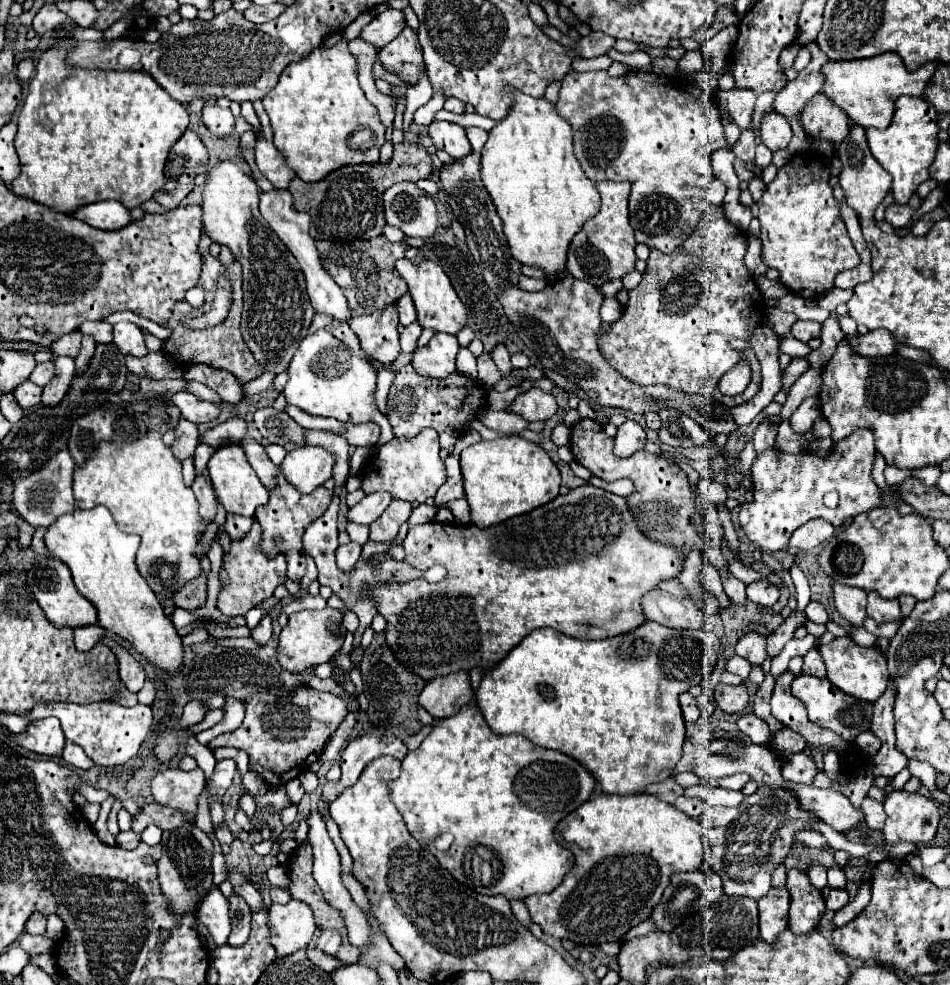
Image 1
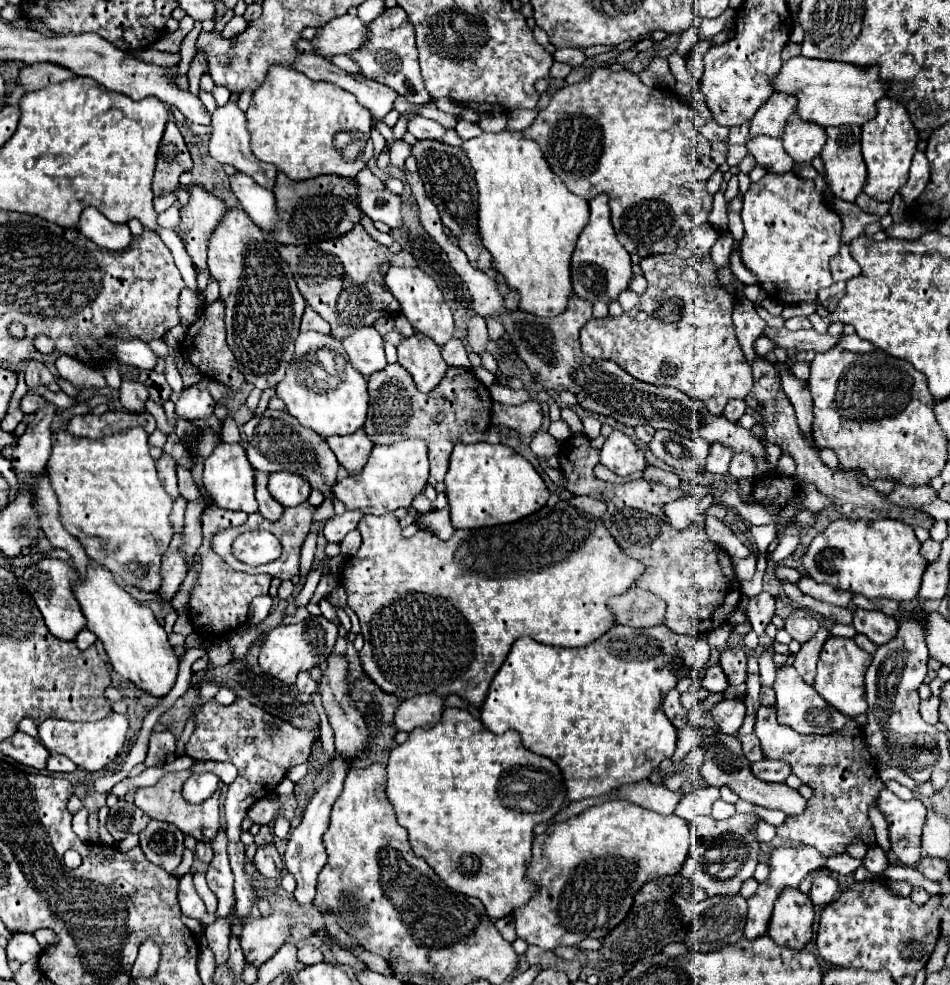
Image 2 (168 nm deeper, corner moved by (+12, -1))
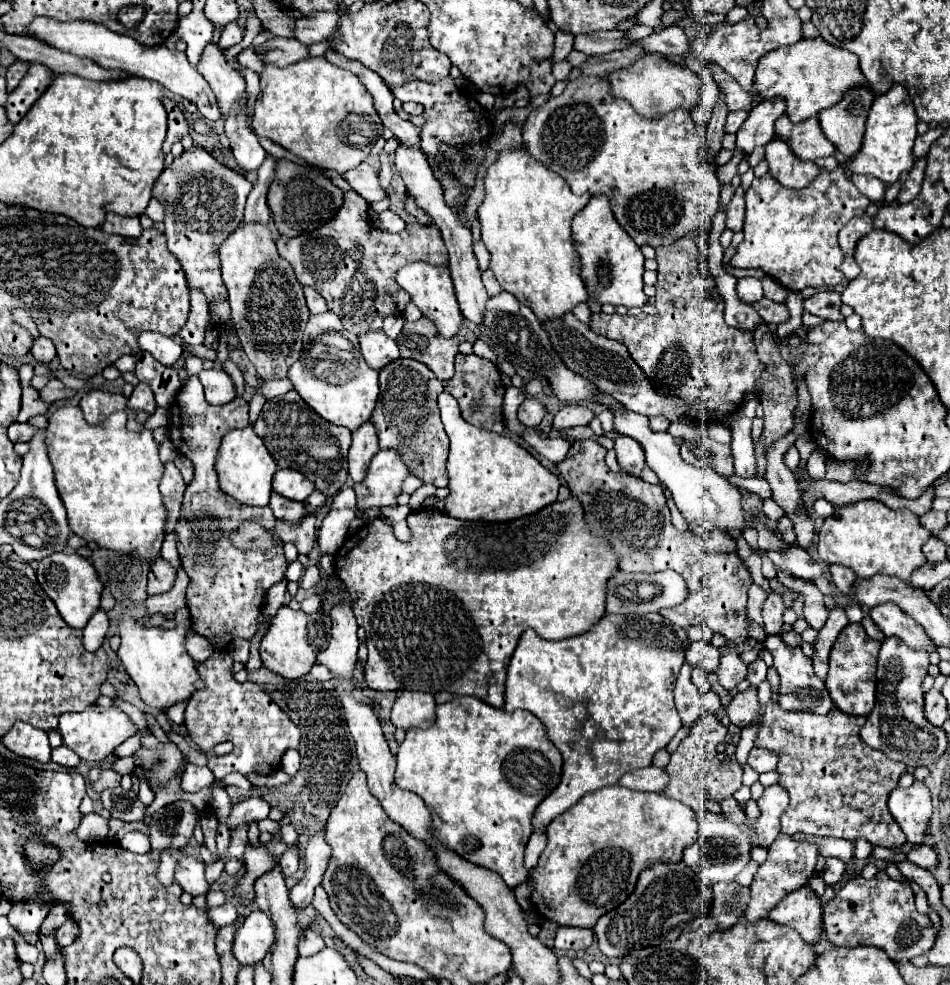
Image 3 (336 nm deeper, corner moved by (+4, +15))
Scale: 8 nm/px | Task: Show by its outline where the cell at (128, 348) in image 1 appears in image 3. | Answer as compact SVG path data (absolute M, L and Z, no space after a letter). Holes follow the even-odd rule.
M142 332L138 340L140 340L140 348L150 352L164 366L172 366L182 356L180 342L160 332Z

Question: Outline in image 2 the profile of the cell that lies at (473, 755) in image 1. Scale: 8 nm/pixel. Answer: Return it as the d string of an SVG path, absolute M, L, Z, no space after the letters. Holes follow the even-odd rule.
M446 708L446 714L442 716L442 720L432 726L430 730L428 728L416 728L410 732L410 738L396 746L392 752L390 752L390 758L388 758L388 788L386 788L386 794L396 810L396 816L398 816L398 824L404 826L408 830L408 840L412 844L412 850L416 856L424 858L434 870L436 874L456 892L460 894L466 894L466 896L474 896L478 900L482 900L482 904L486 906L486 912L490 914L490 918L504 918L508 916L514 908L518 906L524 906L528 900L532 900L532 896L536 896L538 892L538 884L534 880L530 880L526 876L526 868L528 864L532 862L532 840L534 840L534 826L538 824L544 824L548 820L552 820L564 806L564 800L568 800L566 796L566 790L564 790L564 778L562 778L562 772L560 768L546 756L538 756L530 750L526 750L518 738L518 734L514 730L508 730L504 734L492 734L488 732L482 722L478 718L474 718L468 710L460 710L460 708Z

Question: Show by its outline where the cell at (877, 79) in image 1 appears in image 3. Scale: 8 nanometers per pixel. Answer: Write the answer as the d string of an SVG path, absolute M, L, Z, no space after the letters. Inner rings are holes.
M824 38L800 40L798 44L770 50L758 60L754 76L754 92L762 100L782 98L786 102L786 116L796 124L816 116L822 108L830 108L854 86L868 86L858 58L848 50L828 44Z

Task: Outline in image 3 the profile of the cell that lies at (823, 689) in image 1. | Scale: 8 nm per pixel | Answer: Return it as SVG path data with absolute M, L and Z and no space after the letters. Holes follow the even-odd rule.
M768 636L766 642L764 642L764 646L766 646L766 650L770 650L770 654L772 654L772 658L774 658L774 668L776 668L776 672L778 672L778 676L780 676L780 698L778 698L778 704L780 704L780 700L782 700L782 708L784 708L784 710L800 710L800 712L828 714L834 704L832 704L832 700L830 700L830 694L828 694L824 682L814 674L814 670L812 670L812 660L810 660L808 656L804 656L800 648L792 648L792 646L784 644L782 636Z

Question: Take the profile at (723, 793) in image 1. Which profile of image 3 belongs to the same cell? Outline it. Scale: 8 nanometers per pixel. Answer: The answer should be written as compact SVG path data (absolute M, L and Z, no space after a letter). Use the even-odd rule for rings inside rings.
M728 798L728 800L722 802L722 812L724 812L724 816L726 816L730 822L734 822L734 824L744 824L744 822L746 822L744 812L740 810L740 806L738 806L738 802L736 802L734 798Z

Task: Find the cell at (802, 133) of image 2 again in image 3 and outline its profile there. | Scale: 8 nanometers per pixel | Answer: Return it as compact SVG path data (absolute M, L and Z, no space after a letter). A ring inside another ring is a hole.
M780 116L780 120L774 124L774 136L782 138L796 158L804 162L814 162L816 158L828 158L836 154L834 144L824 136L816 118L794 124L788 120L788 116Z

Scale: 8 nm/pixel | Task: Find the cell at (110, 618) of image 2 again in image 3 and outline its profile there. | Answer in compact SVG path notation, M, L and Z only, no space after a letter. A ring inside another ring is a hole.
M187 607L179 609L174 614L177 625L174 630L162 630L162 628L146 628L138 620L130 618L130 612L124 614L124 620L120 620L120 650L118 656L130 674L132 682L140 690L140 698L144 704L168 710L170 706L178 702L188 702L192 694L196 694L204 684L200 684L200 676L196 672L194 660L188 656L184 648L184 634L190 628L190 613Z

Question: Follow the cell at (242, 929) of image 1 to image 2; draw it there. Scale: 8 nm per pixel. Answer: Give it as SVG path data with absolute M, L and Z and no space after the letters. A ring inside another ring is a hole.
M216 918L210 926L206 926L204 936L208 946L216 956L216 964L224 964L228 960L228 940L230 940L230 918Z

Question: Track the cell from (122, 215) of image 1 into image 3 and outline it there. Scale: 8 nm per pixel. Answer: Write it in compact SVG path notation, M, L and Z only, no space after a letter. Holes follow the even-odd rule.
M114 212L106 214L106 222L102 224L102 230L106 234L120 234L124 238L138 238L142 232L140 218L128 218L128 216L118 216Z

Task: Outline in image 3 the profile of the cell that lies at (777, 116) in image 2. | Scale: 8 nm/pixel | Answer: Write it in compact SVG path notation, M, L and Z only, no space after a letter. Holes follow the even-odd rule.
M780 98L756 104L742 128L736 132L736 150L750 156L754 146L766 146L774 138L774 122L784 114L784 102Z

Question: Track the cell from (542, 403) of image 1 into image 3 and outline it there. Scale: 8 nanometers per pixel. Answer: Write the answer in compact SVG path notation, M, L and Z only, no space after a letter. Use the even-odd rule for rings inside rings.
M528 396L528 398L520 404L520 408L518 408L518 418L520 418L520 422L522 422L526 428L536 428L536 426L542 422L544 416L546 416L544 406L542 406L536 398L532 398L532 396Z

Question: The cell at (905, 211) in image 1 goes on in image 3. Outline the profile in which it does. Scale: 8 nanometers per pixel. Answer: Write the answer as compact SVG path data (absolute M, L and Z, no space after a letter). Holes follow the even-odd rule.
M852 174L850 180L854 182L854 186L860 190L860 194L864 194L866 198L870 198L872 202L882 202L884 200L884 190L886 184L876 180L874 176L860 176L860 174Z

